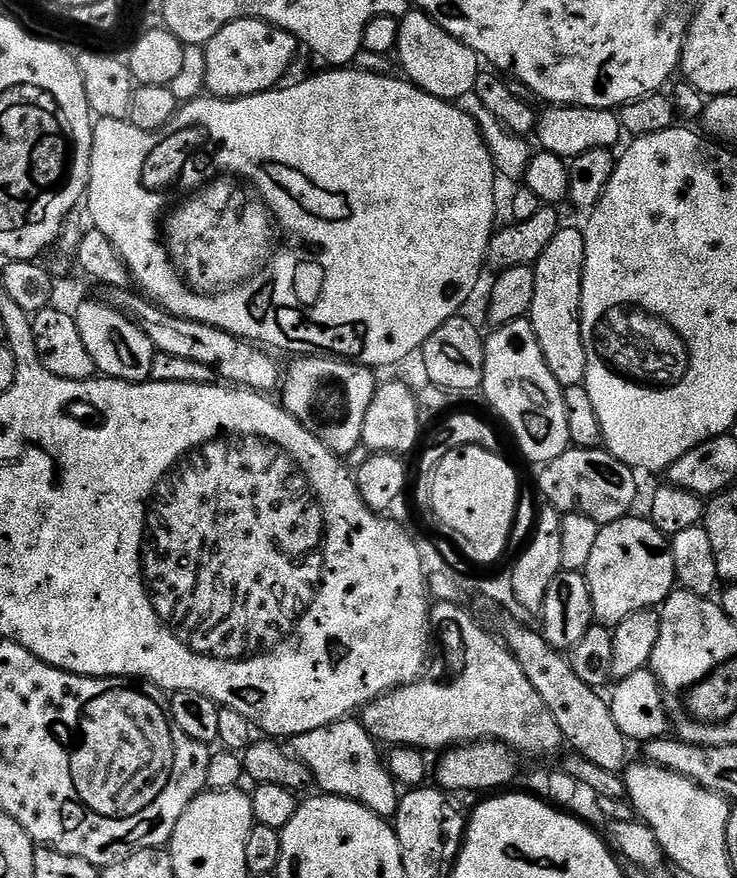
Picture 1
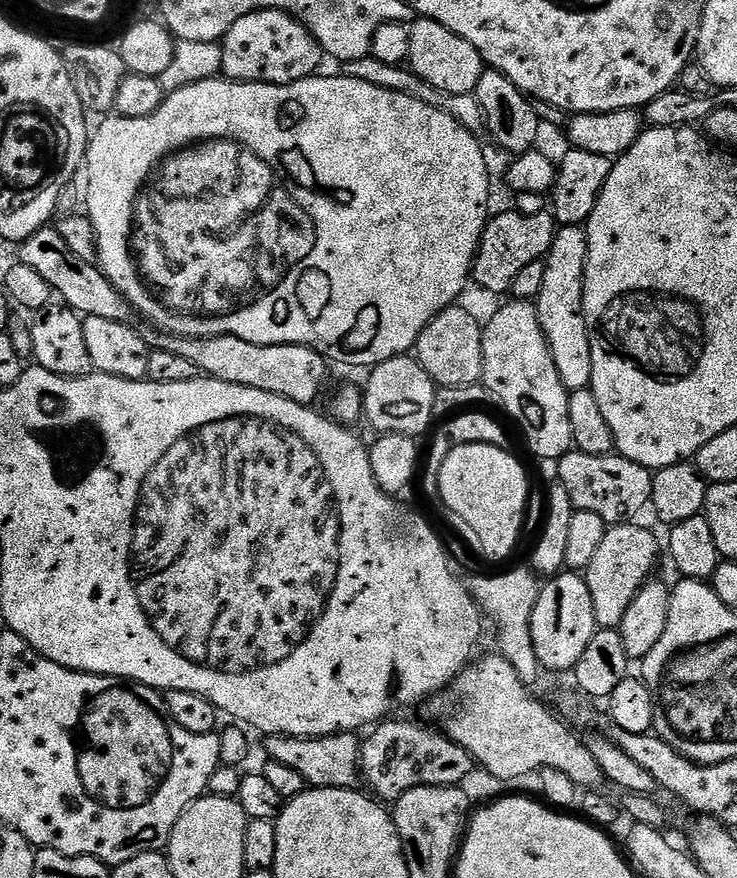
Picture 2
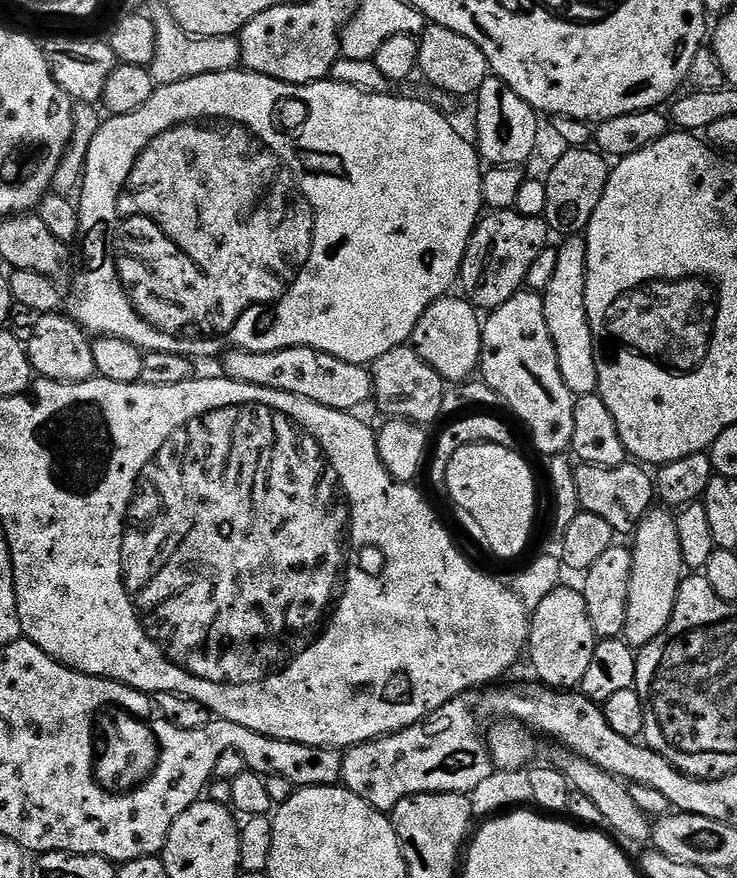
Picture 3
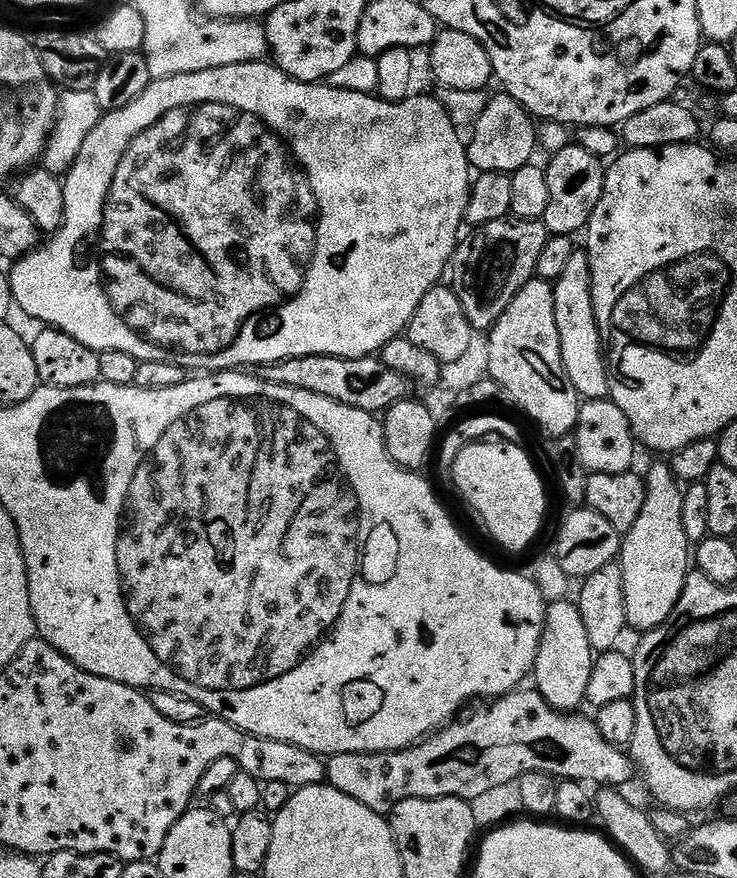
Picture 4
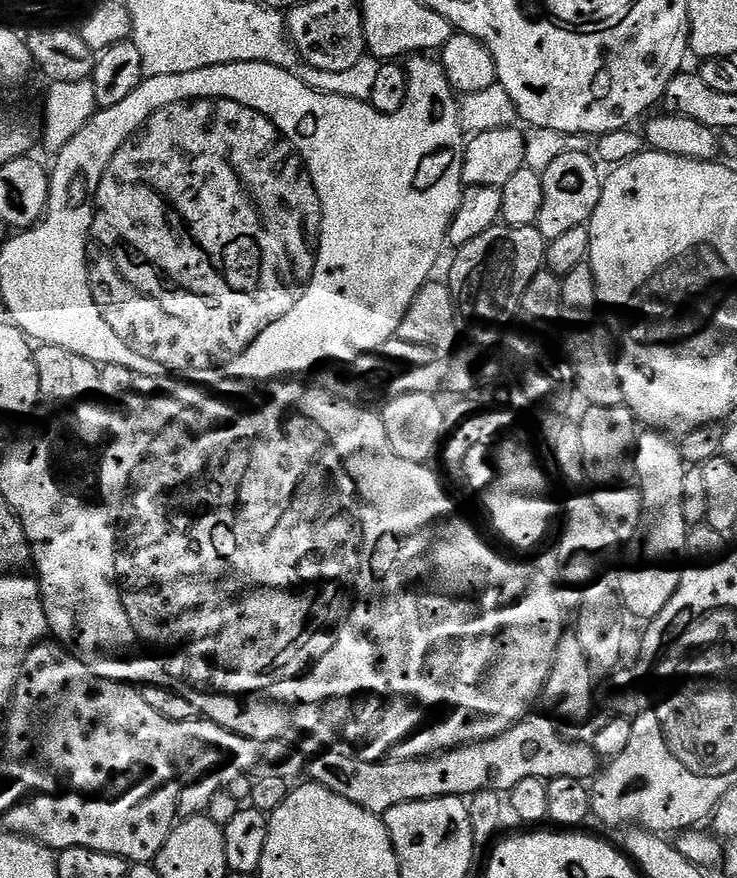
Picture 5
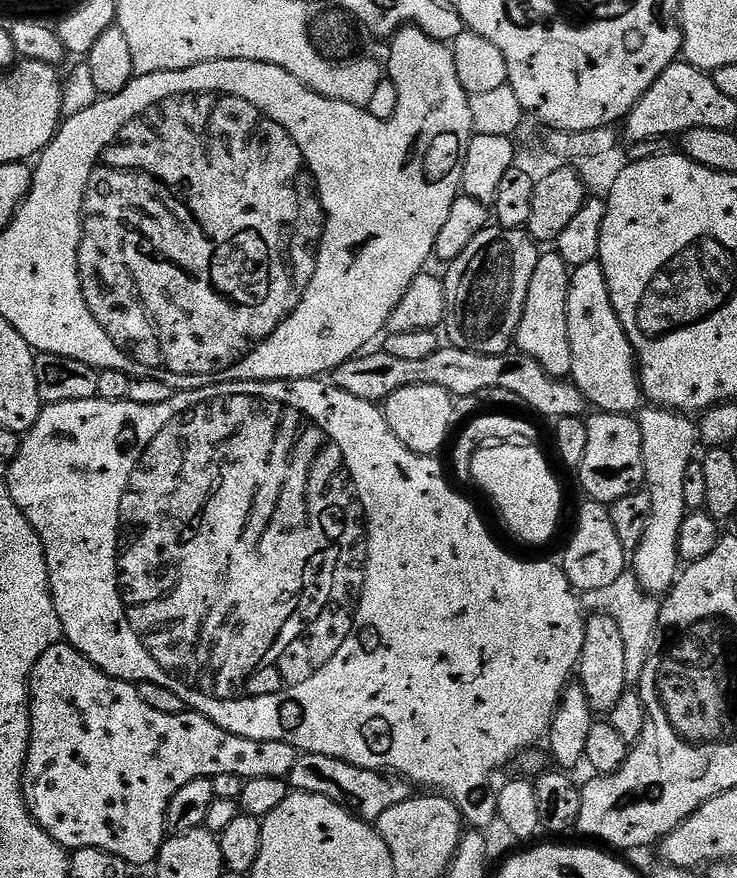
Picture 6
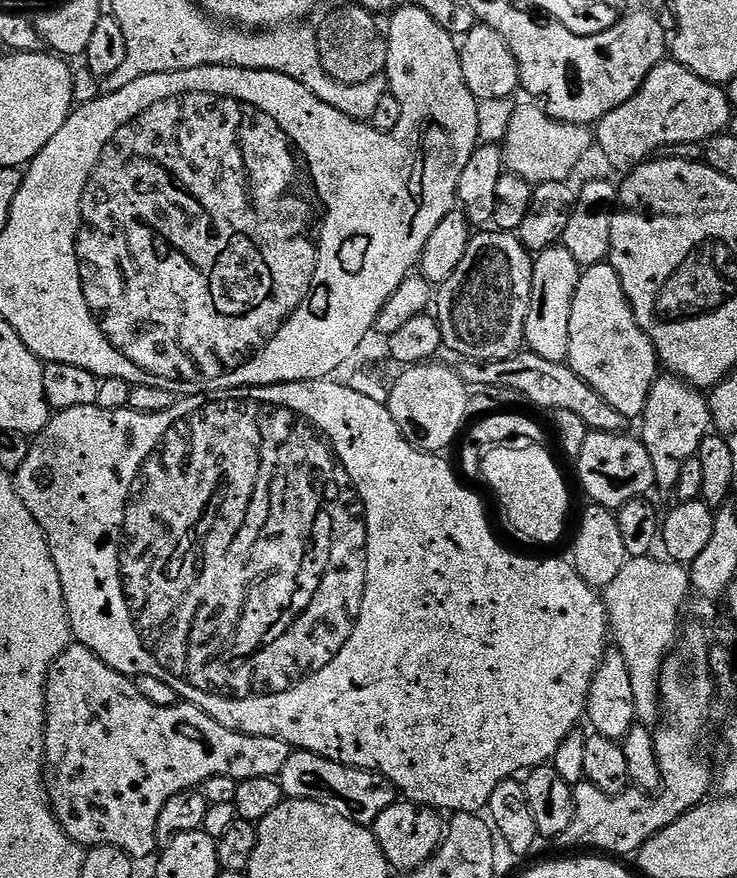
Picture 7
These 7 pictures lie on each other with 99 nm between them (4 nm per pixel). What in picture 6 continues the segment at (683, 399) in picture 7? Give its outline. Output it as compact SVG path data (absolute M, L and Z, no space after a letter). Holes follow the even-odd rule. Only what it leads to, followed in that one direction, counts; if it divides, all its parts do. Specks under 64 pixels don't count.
M644 406L639 409L638 419L642 430L642 462L644 482L650 494L650 522L646 534L638 542L630 556L630 571L637 582L649 593L664 594L676 583L682 568L678 554L678 530L682 528L686 513L685 483L686 466L694 463L692 456L698 449L698 428L687 415L671 408Z

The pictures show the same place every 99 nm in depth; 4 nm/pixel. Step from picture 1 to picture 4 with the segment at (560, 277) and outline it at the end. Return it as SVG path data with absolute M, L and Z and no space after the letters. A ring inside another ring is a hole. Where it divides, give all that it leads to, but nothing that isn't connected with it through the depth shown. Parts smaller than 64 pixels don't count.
M573 251L562 278L554 282L554 318L558 318L558 338L562 342L562 362L574 390L584 400L606 400L608 394L608 365L600 331L596 325L592 301L592 275L587 251Z

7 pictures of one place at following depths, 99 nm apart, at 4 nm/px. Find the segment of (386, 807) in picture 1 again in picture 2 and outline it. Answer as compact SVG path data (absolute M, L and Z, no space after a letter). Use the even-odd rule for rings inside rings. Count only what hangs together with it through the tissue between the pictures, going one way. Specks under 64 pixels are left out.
M337 732L334 736L273 736L267 741L275 763L290 766L302 774L305 785L313 788L356 788L361 783L359 735Z

